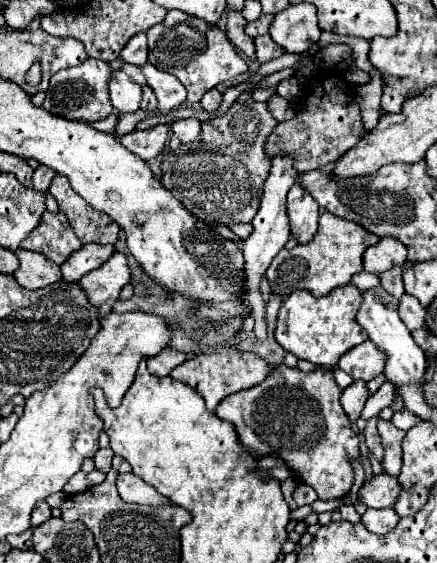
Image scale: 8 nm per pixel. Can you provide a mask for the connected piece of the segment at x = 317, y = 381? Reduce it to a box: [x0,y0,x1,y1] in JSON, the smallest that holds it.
[215,365,359,499]

